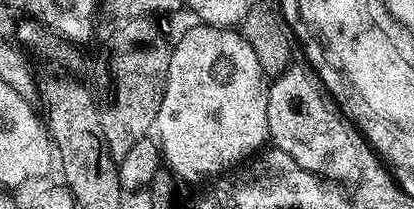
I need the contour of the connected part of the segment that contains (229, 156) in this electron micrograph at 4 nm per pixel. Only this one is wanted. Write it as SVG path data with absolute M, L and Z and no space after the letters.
M195 25L172 46L165 97L155 128L166 168L177 179L189 183L208 180L236 168L270 138L269 83L253 47L232 28Z

